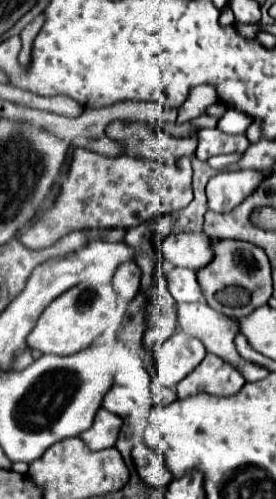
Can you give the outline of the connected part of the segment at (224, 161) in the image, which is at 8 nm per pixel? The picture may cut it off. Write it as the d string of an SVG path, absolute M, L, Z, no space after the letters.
M237 154L237 156L213 156L213 158L209 158L207 160L207 164L211 166L211 168L215 168L215 170L223 170L223 168L227 168L229 164L233 164L233 162L237 162L241 158L241 154Z

